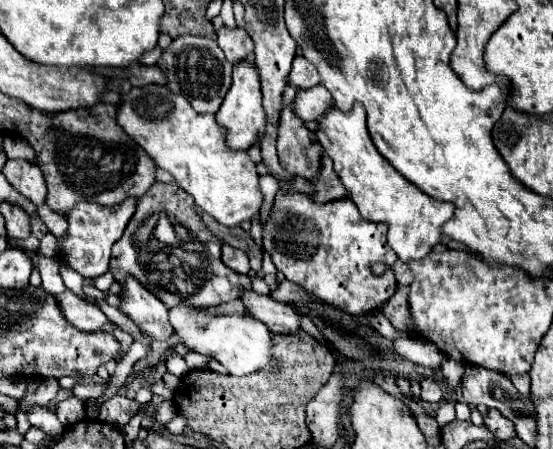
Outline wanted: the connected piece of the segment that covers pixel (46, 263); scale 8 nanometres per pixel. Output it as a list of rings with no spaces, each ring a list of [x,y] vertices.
[[[36,252],[26,254],[37,264],[46,292],[56,295],[67,290],[59,272],[60,261],[56,257],[38,256]]]

